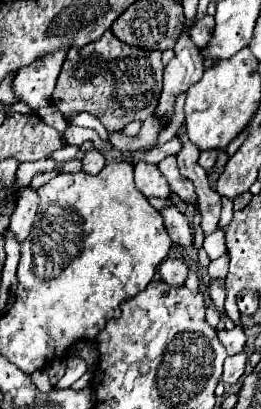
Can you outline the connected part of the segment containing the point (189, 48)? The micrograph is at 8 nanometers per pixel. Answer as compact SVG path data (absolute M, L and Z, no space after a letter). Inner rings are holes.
M182 32L180 40L176 42L174 52L176 56L164 68L164 88L160 94L160 104L156 108L156 114L162 116L166 122L174 112L176 96L188 90L192 84L196 84L196 80L200 80L200 76L204 74L204 66L202 66L204 56L196 48L196 44L192 44L186 32Z

